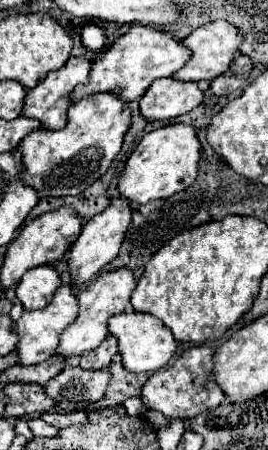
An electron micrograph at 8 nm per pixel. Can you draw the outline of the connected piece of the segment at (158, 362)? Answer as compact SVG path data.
M122 312L118 316L112 316L108 320L108 332L118 340L118 354L122 356L122 364L128 372L156 372L164 368L178 346L162 320L154 318L152 314Z

